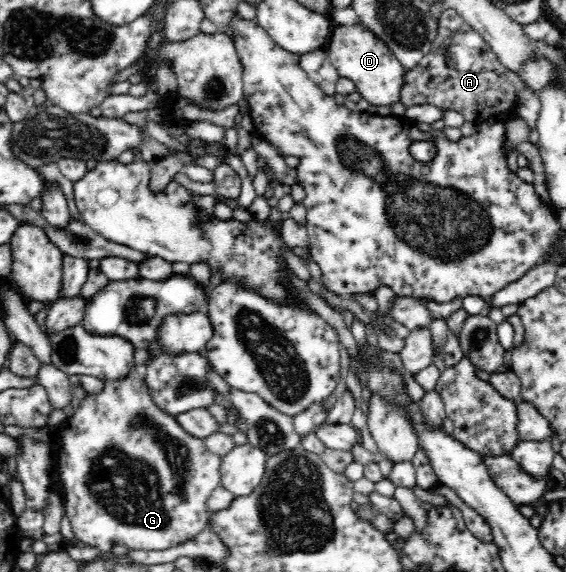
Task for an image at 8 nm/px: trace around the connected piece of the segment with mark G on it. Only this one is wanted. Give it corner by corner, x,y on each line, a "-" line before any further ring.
135,363
123,378
105,379
104,388
99,393
86,394
80,401
75,402
74,414
68,423
59,427
51,445
56,451
55,463
52,464
57,469
56,490
59,490
59,494
63,495
66,516
72,524
72,530
78,543
96,547
102,552
111,552
115,544
139,551
165,551
194,540
211,527
211,513
207,510
207,500
212,491
221,485
221,471
219,471
221,457
208,450
204,439
194,437
184,431
176,420
176,416
168,414
154,403
145,377
146,366

